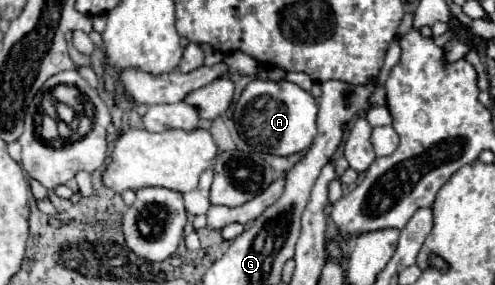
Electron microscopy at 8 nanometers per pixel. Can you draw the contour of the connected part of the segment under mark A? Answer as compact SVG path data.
M256 78L244 88L240 100L234 104L234 120L240 138L254 150L276 156L290 156L310 148L316 136L316 114L318 102L314 96L288 80L270 82Z

